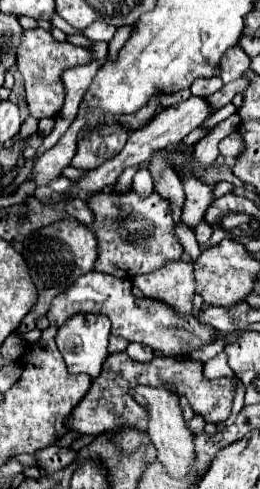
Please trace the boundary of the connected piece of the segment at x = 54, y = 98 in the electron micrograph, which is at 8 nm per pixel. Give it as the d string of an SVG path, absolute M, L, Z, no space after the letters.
M34 29L24 33L24 41L18 47L18 69L24 77L26 87L26 101L30 107L30 115L34 119L46 119L56 115L62 109L64 103L64 85L62 85L62 73L70 67L90 63L90 53L82 47L74 47L72 43L56 41L48 31Z

